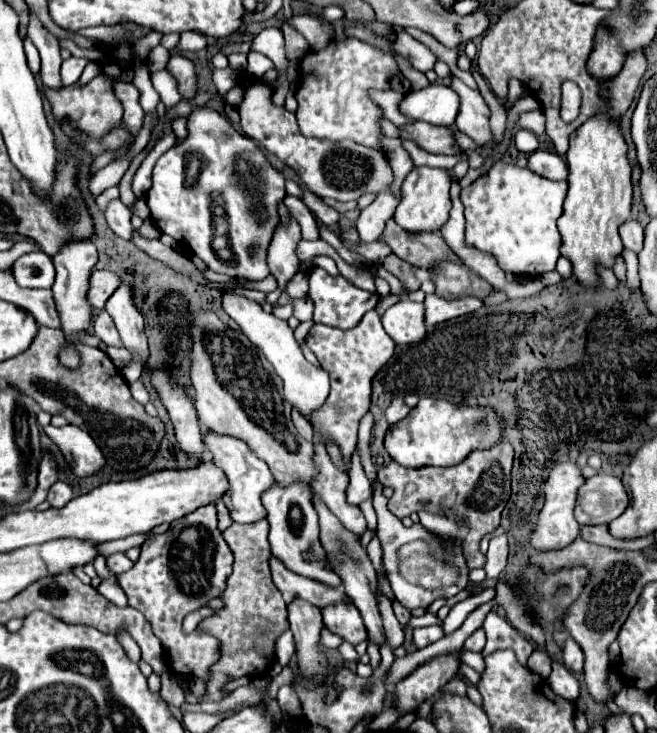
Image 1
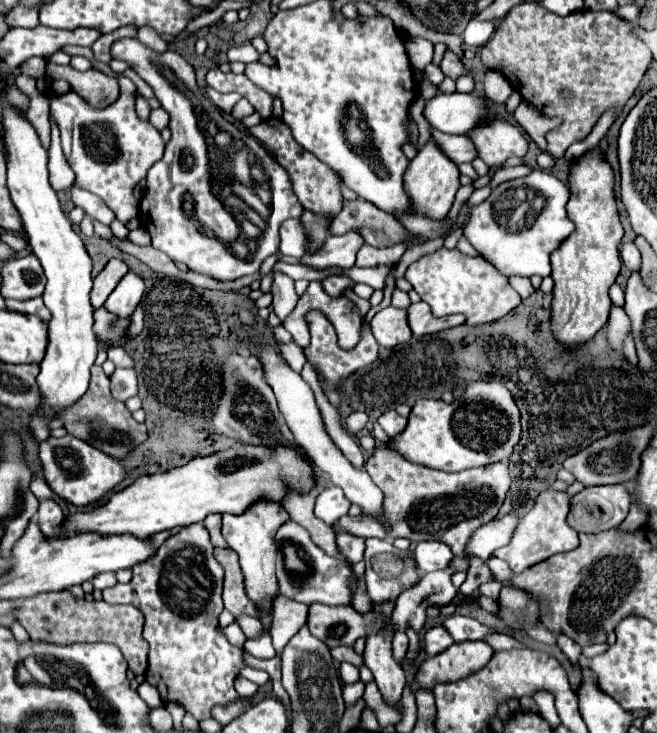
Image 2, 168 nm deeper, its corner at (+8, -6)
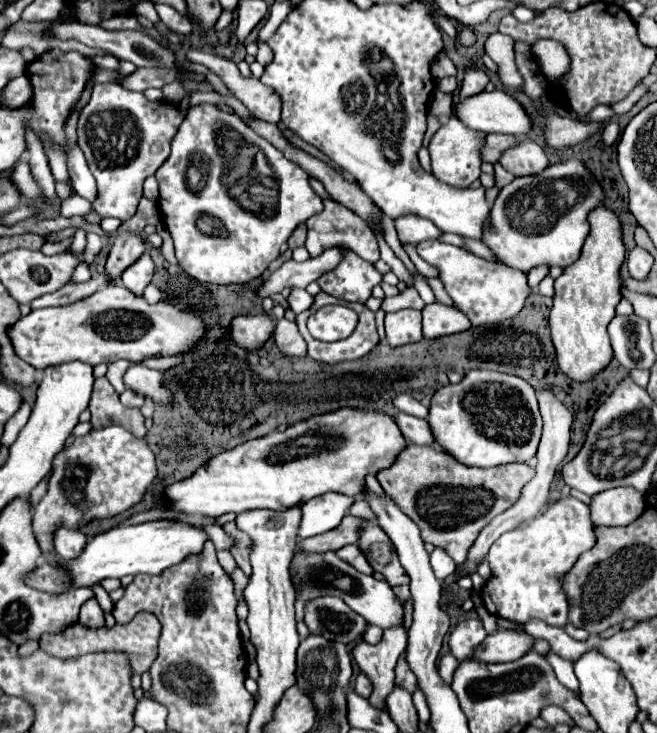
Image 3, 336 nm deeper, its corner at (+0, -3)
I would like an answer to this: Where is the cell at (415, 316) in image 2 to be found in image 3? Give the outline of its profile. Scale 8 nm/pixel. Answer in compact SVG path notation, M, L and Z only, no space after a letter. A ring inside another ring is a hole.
M430 303L422 309L422 333L428 339L460 333L470 327L472 323L468 321L468 317L464 317L464 313L460 313L456 307Z

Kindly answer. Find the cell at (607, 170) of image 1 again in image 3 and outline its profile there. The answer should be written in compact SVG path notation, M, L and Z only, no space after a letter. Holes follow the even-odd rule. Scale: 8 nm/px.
M596 207L590 211L588 219L590 235L582 247L578 261L568 265L556 279L554 307L550 311L550 331L558 355L558 365L568 377L578 381L596 375L612 359L606 327L614 317L614 307L622 299L620 267L626 259L618 215L608 207Z

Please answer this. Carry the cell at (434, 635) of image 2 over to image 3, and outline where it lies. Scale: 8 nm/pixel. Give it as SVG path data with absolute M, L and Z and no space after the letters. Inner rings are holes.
M464 619L456 627L452 627L450 637L448 637L448 647L450 653L458 661L472 659L472 651L476 645L480 645L486 639L486 629L480 625L480 621L474 619Z

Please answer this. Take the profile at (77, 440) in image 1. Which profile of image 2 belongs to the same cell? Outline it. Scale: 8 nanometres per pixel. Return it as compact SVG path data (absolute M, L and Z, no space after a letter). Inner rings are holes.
M66 434L64 438L48 438L40 444L40 460L44 466L44 478L52 492L74 506L88 506L106 496L126 478L126 468L120 460L92 448L84 440Z

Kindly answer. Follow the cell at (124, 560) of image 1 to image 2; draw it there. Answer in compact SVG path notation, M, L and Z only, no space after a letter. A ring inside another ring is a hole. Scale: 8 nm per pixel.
M112 572L100 574L100 576L96 576L96 578L92 580L92 584L94 584L96 590L104 590L104 588L108 588L108 586L114 586L114 584L116 584L116 574L112 574Z

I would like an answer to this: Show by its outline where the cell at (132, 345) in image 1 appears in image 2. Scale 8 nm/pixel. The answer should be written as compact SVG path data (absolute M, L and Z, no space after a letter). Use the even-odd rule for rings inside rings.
M128 272L120 282L118 286L112 290L112 294L108 296L106 300L106 308L118 316L124 316L124 318L130 318L136 304L140 302L144 294L144 280L136 274L136 272Z

